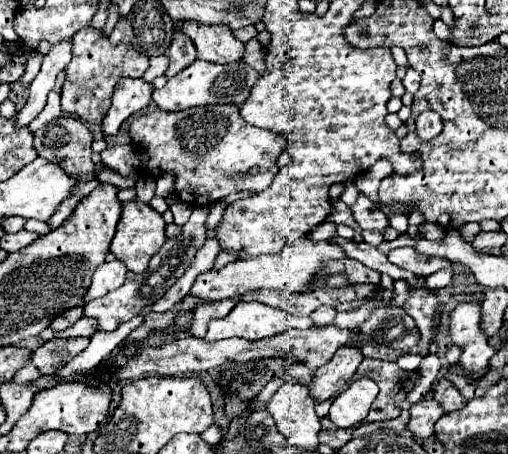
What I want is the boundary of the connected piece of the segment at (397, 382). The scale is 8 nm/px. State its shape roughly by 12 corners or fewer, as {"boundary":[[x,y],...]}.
{"boundary":[[364,359],[354,379],[370,377],[380,393],[368,421],[400,415],[398,403],[418,381],[418,373],[396,363]]}

